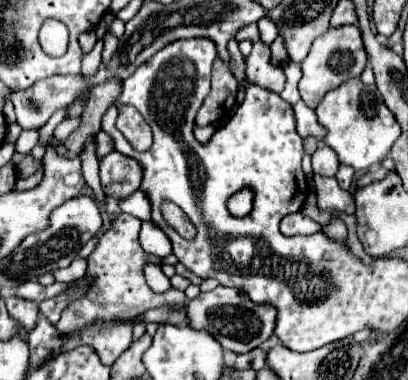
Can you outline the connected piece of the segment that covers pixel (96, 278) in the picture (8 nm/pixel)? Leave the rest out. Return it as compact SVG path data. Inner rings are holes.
M120 213L112 227L98 239L96 249L88 257L88 271L84 279L88 281L88 291L72 301L64 310L62 318L58 321L56 328L63 334L82 327L84 323L90 323L92 319L114 319L114 317L138 317L144 315L148 309L154 307L186 307L186 295L170 289L166 293L154 293L144 277L144 263L160 263L160 257L148 257L148 253L142 253L142 247L138 243L140 233L140 219Z

